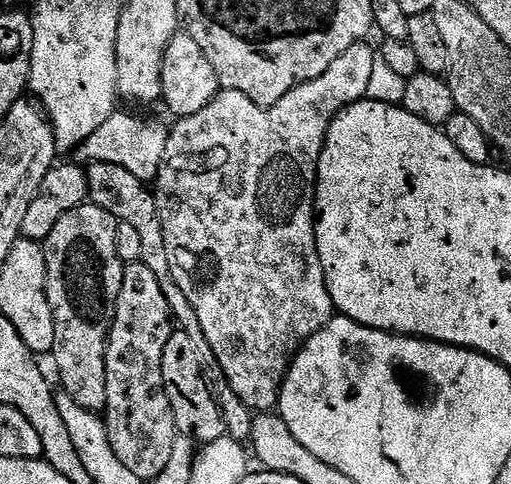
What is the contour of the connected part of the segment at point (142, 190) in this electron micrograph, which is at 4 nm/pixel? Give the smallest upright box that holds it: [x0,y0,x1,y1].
[87,163,254,443]

